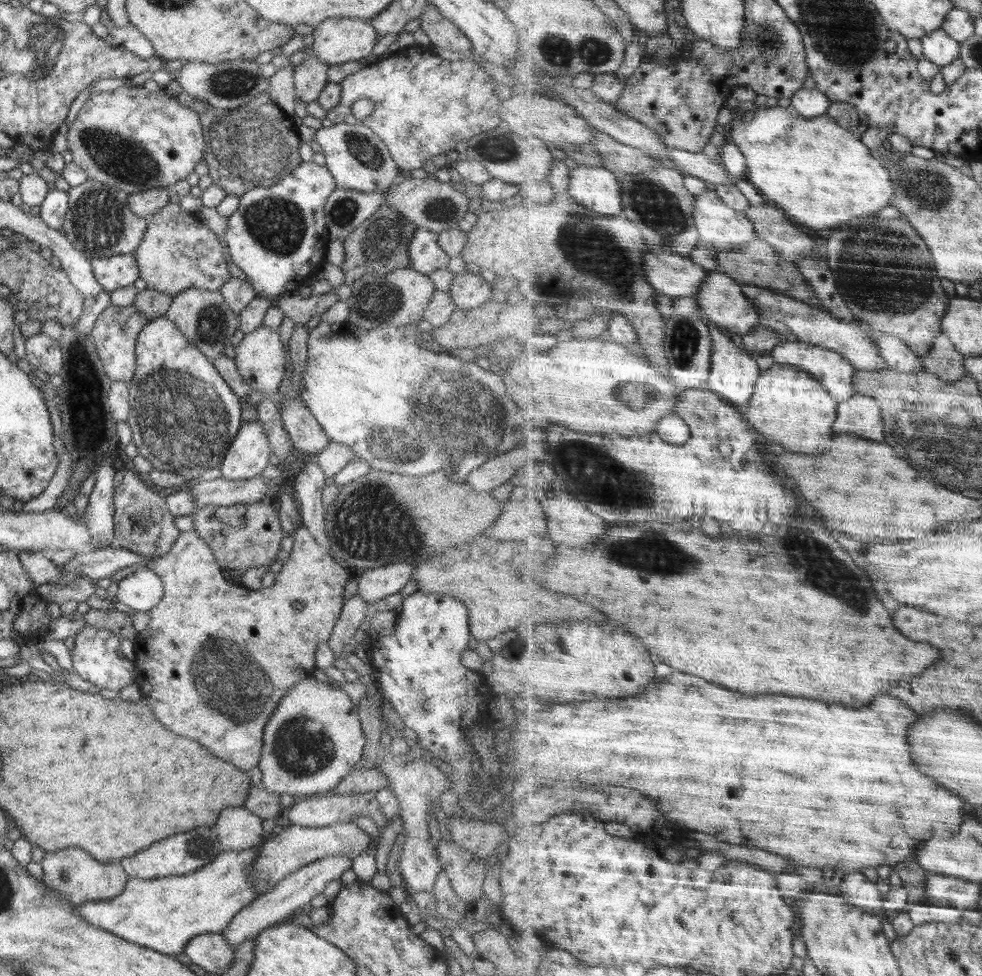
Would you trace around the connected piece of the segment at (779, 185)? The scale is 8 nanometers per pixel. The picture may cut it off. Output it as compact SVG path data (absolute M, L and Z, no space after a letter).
M793 105L744 108L732 122L731 133L733 142L748 159L747 179L774 204L778 202L800 225L820 230L836 230L840 224L848 224L860 216L870 216L888 208L897 196L896 182L885 163L872 156L873 149L863 141L860 133L846 129L829 114L808 118Z

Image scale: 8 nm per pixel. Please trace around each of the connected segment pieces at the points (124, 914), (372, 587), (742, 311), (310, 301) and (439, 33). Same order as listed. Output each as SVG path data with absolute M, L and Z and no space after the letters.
M261 841L256 847L251 847L247 850L240 851L225 851L221 854L218 854L218 857L210 862L208 866L202 866L199 870L196 870L193 875L179 875L178 877L165 877L165 878L156 878L156 879L142 879L132 877L118 896L115 896L114 899L102 900L100 902L82 902L78 906L72 906L73 912L77 916L82 916L82 920L92 924L92 926L98 926L110 934L116 934L116 936L135 944L136 946L146 947L147 949L156 950L156 952L161 952L162 954L170 955L171 957L177 954L182 954L186 944L192 940L192 937L198 936L198 934L204 933L220 933L230 924L230 920L238 914L238 912L248 906L256 898L256 888L254 888L254 882L249 878L249 869L253 866L254 860L257 858L257 853L261 850L261 844L264 841Z
M388 564L367 569L354 583L354 590L369 606L379 605L386 596L399 593L410 580L413 569L410 564Z
M710 271L710 276L702 284L701 292L696 296L696 300L708 322L716 321L722 328L725 327L728 331L733 331L738 335L745 336L762 326L760 319L764 316L761 316L757 303L745 294L743 285L726 272Z
M332 290L322 295L310 295L308 298L301 297L298 292L289 291L274 297L274 300L274 306L282 310L285 316L290 317L294 323L305 326L340 299Z
M434 5L426 6L427 10L422 14L421 28L431 42L431 47L445 48L454 53L470 54L473 51L472 43L466 35L464 35L450 20L444 19L444 16L435 8Z

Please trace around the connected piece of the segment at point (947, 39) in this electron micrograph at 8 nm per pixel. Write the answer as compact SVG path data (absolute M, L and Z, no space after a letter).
M938 30L921 41L924 56L940 66L950 66L952 62L961 58L961 42L952 38L946 30Z

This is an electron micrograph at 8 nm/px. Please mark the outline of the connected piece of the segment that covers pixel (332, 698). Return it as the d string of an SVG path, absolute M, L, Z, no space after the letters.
M314 676L294 684L288 690L288 694L278 702L274 714L268 718L264 726L261 756L257 764L262 772L261 786L279 795L286 792L296 799L327 791L332 792L352 770L358 769L361 761L366 737L358 712L356 704L343 689L326 685Z

